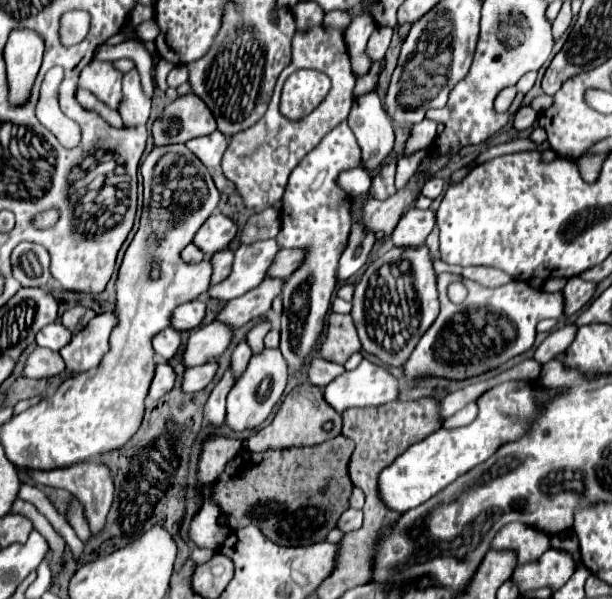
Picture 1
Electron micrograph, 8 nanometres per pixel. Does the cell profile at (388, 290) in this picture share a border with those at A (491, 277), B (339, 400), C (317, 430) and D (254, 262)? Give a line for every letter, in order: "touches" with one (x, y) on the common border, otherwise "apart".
A: touches (433, 266)
B: touches (383, 364)
C: apart
D: apart

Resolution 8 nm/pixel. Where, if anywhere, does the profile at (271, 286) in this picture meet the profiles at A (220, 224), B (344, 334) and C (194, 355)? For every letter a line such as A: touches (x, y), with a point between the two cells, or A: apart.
A: apart
B: apart
C: touches (224, 324)

